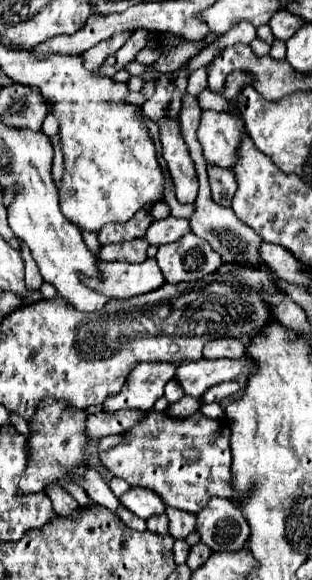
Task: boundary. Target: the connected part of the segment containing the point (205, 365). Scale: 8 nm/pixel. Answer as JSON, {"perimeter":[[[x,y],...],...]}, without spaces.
{"perimeter":[[[201,359],[201,361],[185,361],[177,367],[177,381],[183,387],[185,395],[201,397],[209,387],[223,381],[239,381],[247,377],[253,369],[253,363],[243,359]]]}

